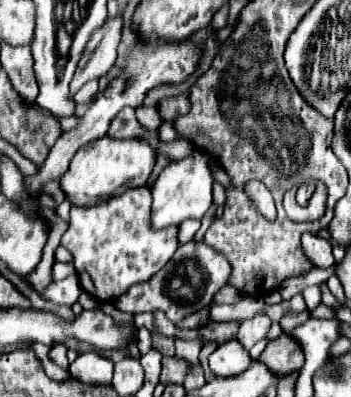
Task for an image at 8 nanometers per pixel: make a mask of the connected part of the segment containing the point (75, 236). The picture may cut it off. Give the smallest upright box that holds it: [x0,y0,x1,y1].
[60,185,178,303]

